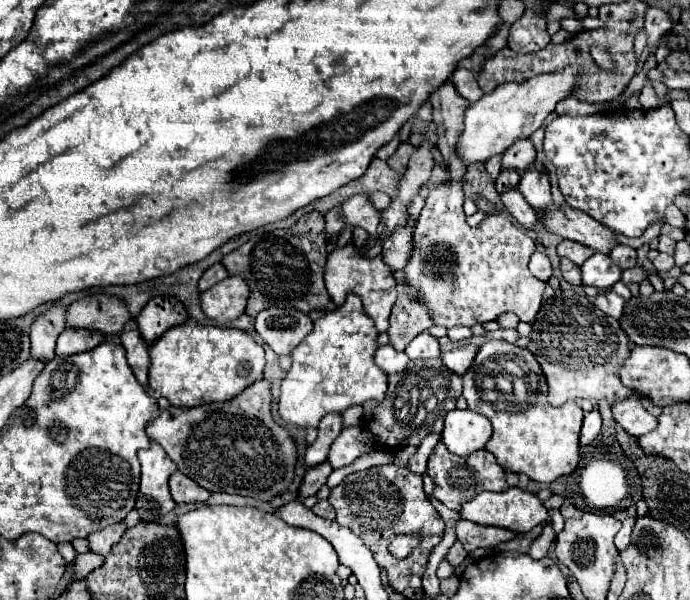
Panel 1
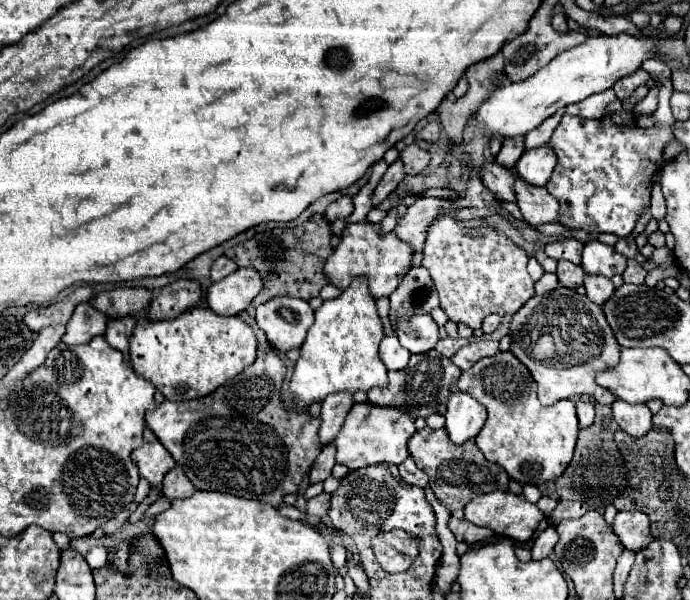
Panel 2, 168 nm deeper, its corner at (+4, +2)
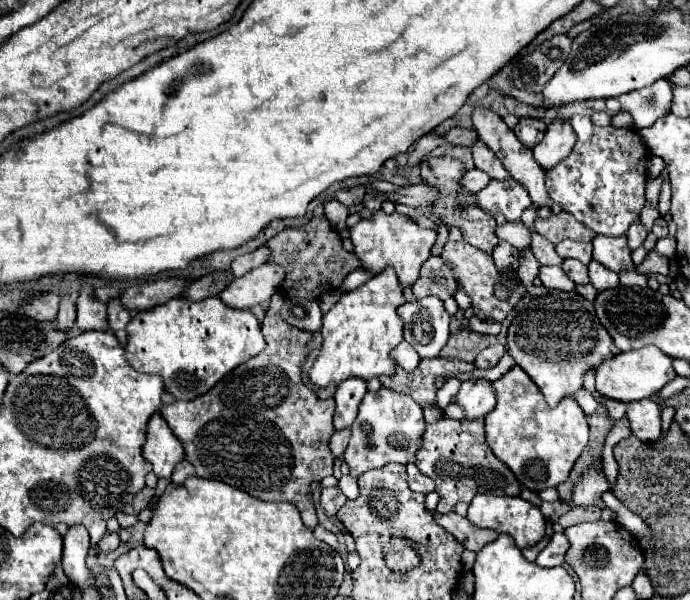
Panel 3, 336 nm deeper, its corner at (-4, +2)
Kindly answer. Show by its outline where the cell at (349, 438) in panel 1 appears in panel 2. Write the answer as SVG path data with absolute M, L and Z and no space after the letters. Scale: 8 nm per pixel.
M368 401L356 403L348 413L338 437L336 437L336 463L346 465L350 471L370 467L376 463L400 465L408 457L406 443L414 435L414 419L398 407L378 407Z

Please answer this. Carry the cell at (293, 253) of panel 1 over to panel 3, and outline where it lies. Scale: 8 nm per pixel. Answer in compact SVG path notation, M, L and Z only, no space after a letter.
M316 207L312 219L304 227L290 227L280 231L276 237L272 237L268 243L270 257L268 263L278 263L284 267L284 285L282 293L290 299L302 297L302 299L318 299L326 291L334 291L340 287L344 277L360 267L360 261L354 253L344 251L342 241L338 233L328 223L324 209Z

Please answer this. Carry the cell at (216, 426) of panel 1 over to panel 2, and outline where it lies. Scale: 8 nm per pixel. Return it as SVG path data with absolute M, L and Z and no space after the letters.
M258 347L258 357L256 361L246 367L244 371L238 373L238 377L226 381L220 389L216 389L214 393L200 397L200 399L192 399L192 401L164 401L162 405L158 405L154 411L146 413L146 425L154 431L154 435L160 439L160 443L170 451L170 455L174 457L174 461L184 469L184 473L188 473L188 479L192 481L192 485L196 489L204 489L204 491L222 491L222 493L230 493L230 495L238 495L244 499L254 499L254 501L264 501L270 503L274 507L282 507L284 505L284 495L288 493L296 493L304 475L310 471L314 459L320 453L320 441L318 441L318 429L320 429L320 417L312 417L310 413L296 413L296 411L286 411L282 401L280 401L280 389L286 377L286 363L282 357L278 357L272 351L266 351L264 347Z

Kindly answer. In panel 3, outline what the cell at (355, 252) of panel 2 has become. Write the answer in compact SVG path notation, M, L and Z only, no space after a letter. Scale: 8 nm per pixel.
M376 211L372 219L362 219L354 227L350 227L350 241L354 245L354 255L360 259L360 267L370 273L380 273L384 267L392 267L398 275L402 287L410 287L420 273L420 267L430 257L430 247L436 241L434 229L422 229L412 219L400 213L386 215L384 211Z

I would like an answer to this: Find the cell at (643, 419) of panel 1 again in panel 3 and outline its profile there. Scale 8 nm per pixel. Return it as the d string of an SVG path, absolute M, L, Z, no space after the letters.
M640 399L628 403L626 417L630 421L630 431L644 443L654 443L660 437L662 413L652 399Z

